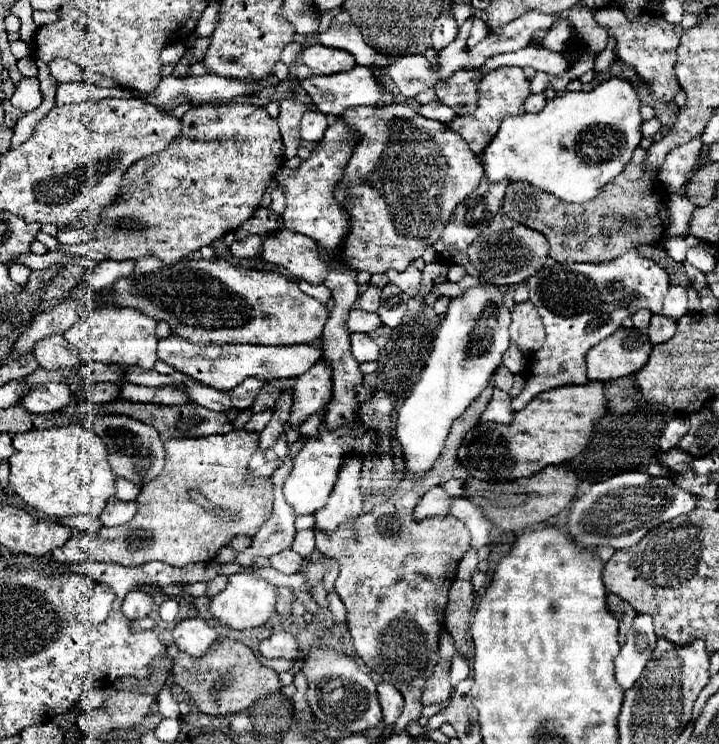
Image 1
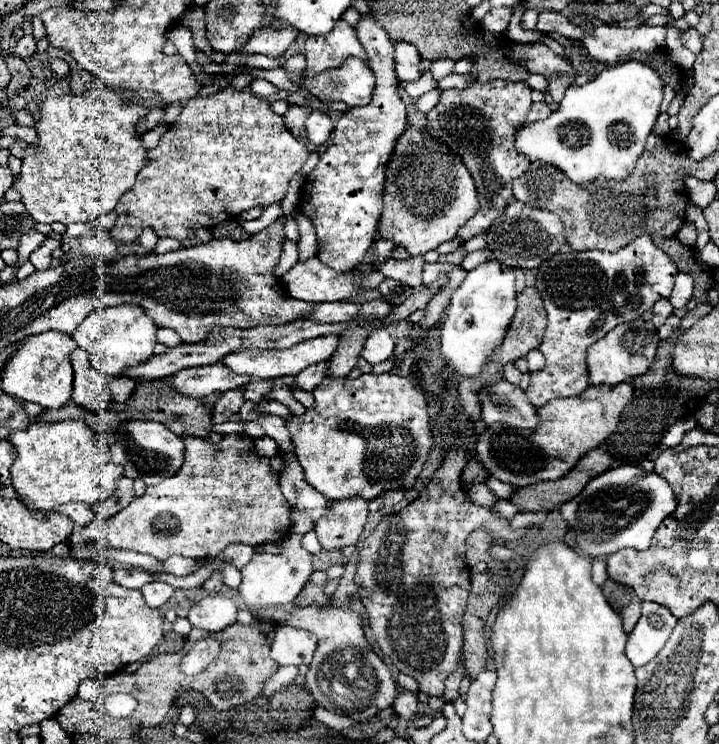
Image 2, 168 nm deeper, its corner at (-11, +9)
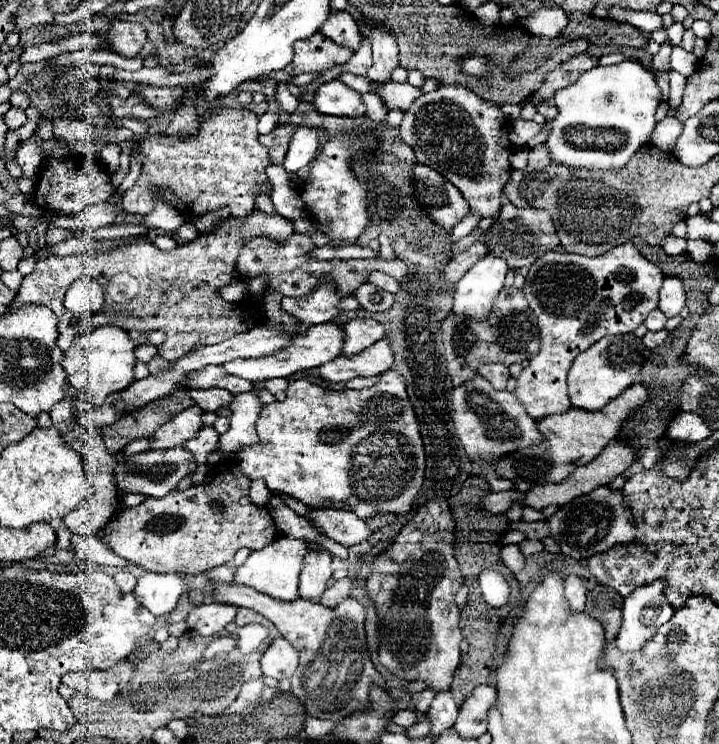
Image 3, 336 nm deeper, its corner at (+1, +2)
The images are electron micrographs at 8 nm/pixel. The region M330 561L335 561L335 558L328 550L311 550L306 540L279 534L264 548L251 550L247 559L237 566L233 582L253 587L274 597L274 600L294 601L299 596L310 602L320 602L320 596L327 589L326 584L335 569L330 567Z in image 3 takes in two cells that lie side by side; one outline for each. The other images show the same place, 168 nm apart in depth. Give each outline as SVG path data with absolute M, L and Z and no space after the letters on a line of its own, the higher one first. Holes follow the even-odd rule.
M279 534L275 541L260 550L251 550L247 559L237 566L233 582L253 587L261 593L266 593L274 600L294 601L298 599L299 575L303 560L310 553L309 542L293 539Z
M310 550L299 575L298 593L301 599L320 602L320 596L327 589L326 584L335 569L334 566L330 567L330 561L335 561L335 558L328 550Z

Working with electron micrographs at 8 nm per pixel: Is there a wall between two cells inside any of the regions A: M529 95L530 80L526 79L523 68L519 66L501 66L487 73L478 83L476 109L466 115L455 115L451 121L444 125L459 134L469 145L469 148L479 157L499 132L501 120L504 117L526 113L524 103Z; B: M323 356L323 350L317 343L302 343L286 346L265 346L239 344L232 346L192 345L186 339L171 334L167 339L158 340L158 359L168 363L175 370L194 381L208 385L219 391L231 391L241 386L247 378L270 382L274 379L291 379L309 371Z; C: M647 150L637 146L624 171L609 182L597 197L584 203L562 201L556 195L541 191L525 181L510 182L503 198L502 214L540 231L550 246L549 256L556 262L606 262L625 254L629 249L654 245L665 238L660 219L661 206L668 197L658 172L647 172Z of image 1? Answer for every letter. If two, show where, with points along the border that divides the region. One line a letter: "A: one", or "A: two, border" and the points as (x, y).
A: one
B: one
C: one

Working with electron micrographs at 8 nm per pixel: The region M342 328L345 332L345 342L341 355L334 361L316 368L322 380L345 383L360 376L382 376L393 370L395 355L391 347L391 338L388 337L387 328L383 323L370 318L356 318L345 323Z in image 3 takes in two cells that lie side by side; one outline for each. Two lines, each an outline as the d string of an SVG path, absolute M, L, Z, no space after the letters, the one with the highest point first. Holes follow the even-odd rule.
M356 318L345 323L345 342L341 355L353 357L367 347L374 345L382 338L388 337L387 328L379 321L366 318Z
M385 337L367 347L353 357L340 355L334 361L317 367L322 380L333 383L347 382L349 379L382 376L393 370L395 355L391 347L391 338Z

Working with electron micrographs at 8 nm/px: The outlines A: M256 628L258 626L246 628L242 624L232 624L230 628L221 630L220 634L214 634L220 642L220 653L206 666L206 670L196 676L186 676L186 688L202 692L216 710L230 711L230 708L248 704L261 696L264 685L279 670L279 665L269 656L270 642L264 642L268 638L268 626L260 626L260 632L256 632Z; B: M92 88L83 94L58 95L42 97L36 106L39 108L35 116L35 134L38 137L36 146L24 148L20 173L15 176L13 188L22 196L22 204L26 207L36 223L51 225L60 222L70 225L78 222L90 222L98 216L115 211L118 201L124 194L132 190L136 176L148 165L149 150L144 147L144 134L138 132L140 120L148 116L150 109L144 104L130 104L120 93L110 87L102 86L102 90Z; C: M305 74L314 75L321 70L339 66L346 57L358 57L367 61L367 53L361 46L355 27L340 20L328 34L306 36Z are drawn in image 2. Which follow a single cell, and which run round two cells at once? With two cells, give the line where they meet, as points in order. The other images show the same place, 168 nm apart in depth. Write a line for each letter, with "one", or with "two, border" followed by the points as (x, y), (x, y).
A: one
B: one
C: one

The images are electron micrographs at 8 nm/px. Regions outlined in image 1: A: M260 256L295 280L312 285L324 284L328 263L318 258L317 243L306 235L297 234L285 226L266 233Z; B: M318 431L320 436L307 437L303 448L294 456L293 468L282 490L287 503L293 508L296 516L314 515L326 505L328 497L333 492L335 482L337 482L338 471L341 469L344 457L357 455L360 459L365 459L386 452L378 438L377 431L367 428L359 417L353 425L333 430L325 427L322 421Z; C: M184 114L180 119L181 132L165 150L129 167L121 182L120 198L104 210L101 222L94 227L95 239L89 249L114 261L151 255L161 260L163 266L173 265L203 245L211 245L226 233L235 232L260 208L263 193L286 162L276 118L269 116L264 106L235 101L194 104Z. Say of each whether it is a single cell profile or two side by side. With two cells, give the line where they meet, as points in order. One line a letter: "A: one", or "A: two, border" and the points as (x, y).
A: one
B: one
C: one

